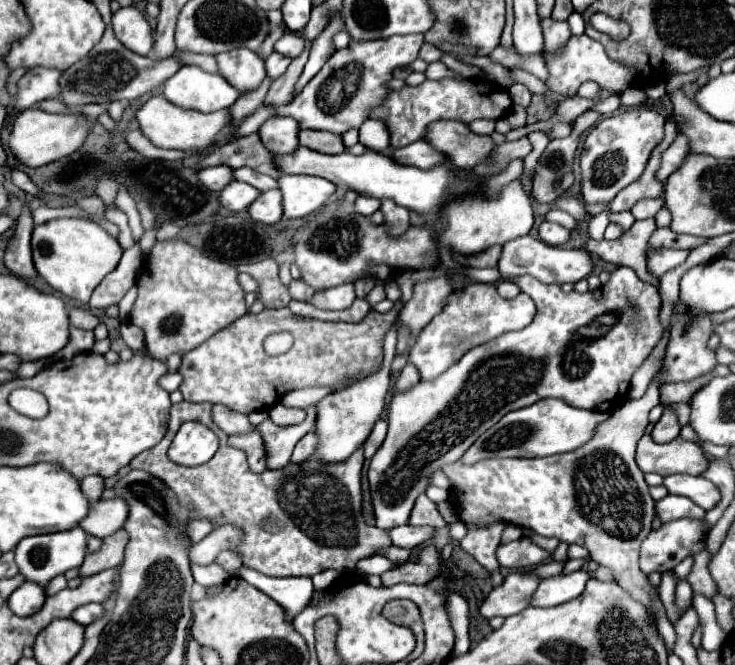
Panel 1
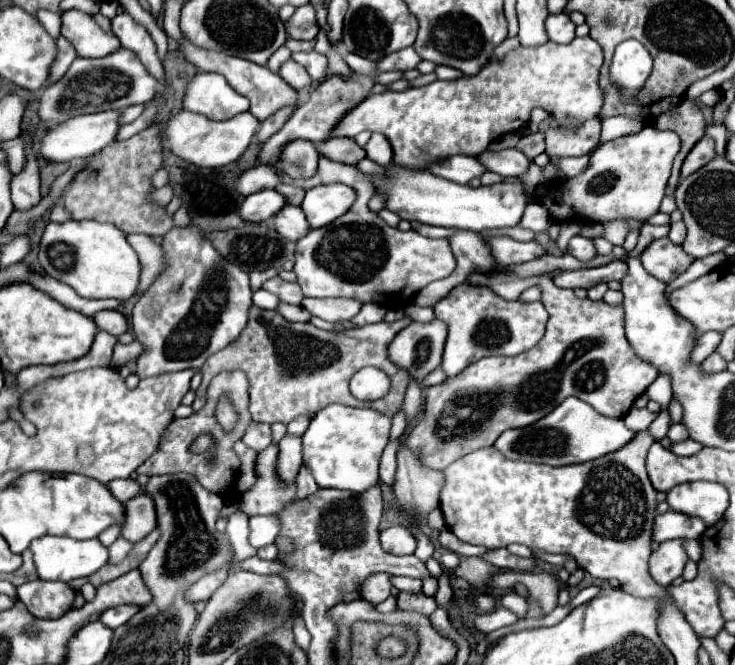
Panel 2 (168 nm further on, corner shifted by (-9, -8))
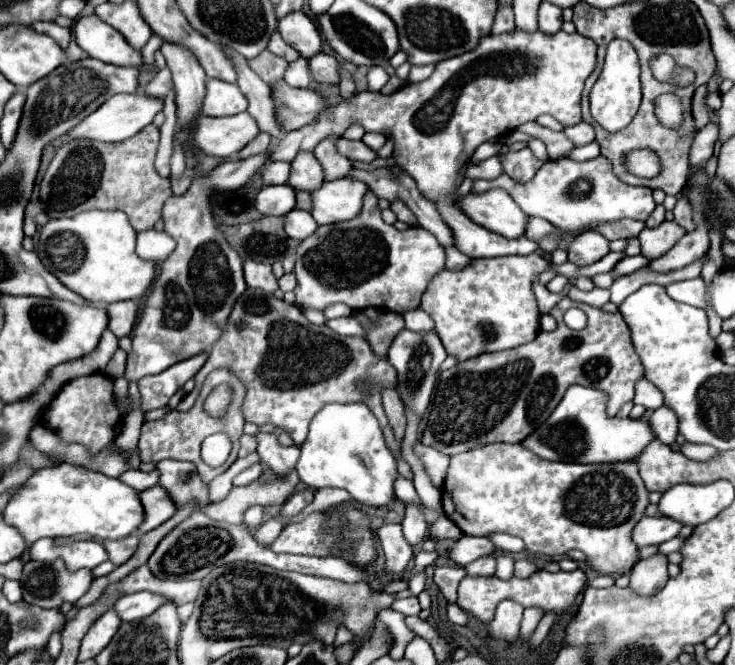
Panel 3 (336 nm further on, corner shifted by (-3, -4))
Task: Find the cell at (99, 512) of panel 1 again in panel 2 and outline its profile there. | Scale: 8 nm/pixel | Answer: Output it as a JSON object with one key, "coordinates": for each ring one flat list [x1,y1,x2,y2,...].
{"coordinates":[[135,496,133,500,125,502,125,508,127,508,127,516,123,518,123,526,121,526,121,536,125,540,137,542,157,526,155,506,149,496]]}

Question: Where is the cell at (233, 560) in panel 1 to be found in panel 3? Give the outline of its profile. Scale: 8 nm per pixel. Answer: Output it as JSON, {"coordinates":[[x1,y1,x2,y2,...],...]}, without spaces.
{"coordinates":[[271,518,271,520,263,522,263,524,257,528,255,540,257,540,259,544,263,544,263,546,269,546,269,544,281,534,281,530,283,530,283,524,281,524,277,518]]}

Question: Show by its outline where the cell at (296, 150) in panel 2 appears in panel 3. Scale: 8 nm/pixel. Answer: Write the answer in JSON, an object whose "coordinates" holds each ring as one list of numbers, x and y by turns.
{"coordinates":[[299,152,297,158,291,162,289,186,311,194,315,192,315,188,321,188,323,182,325,182,325,174,317,158,311,152]]}

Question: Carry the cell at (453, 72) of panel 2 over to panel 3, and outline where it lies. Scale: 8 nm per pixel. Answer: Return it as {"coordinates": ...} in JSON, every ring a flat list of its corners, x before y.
{"coordinates":[[429,64,429,66,413,66,407,80,409,80,409,82,421,82,421,80,429,78,431,72,433,72,433,64]]}

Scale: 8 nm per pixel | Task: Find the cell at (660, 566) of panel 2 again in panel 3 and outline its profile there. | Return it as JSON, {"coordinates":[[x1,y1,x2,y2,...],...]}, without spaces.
{"coordinates":[[655,554,647,560,639,560,631,574,629,574,631,582,629,588,641,596,653,596,657,594,669,580,667,574,667,556]]}

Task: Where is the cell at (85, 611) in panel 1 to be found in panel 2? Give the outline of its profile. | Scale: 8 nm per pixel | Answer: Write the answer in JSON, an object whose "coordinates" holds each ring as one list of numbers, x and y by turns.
{"coordinates":[[115,606,115,608,109,608,107,612,101,614,101,622,107,624,107,628,119,628,123,626,131,616,135,616,137,612,141,610,141,606]]}

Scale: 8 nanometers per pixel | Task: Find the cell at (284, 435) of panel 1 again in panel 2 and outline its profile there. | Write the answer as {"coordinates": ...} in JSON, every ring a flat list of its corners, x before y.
{"coordinates":[[271,444,263,452,259,452,259,458,257,458,259,480,241,498,241,510,245,514,249,516,275,514,295,498,295,484,283,484,283,480,279,480,279,474,275,468,277,456,279,456,277,444]]}

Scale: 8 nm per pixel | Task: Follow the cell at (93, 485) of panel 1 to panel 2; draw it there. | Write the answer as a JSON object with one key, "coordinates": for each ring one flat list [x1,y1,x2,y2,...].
{"coordinates":[[127,478,127,480,111,480,107,484,107,488,119,502,127,502,133,496,137,496,137,492,139,492,139,484,135,480,131,480,131,478]]}

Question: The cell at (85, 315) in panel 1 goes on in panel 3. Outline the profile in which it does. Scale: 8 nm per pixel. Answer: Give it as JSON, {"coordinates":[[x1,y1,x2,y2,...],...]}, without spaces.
{"coordinates":[[125,300,125,302,115,302,109,308,109,330,117,336,129,336,133,330,133,324,137,320,139,312,139,302,137,300]]}

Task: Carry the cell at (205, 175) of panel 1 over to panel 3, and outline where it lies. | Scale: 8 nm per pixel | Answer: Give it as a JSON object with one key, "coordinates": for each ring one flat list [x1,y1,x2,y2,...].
{"coordinates":[[275,162,267,164,261,172,265,184,287,184,289,180,289,162]]}

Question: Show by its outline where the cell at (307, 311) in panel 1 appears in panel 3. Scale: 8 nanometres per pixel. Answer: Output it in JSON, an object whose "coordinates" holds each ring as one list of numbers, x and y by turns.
{"coordinates":[[353,316,331,319,327,322,327,326,339,336,363,336,365,334,363,326]]}

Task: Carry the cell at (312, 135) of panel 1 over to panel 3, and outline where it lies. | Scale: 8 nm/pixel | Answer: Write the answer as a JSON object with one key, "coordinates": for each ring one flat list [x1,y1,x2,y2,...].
{"coordinates":[[339,138,337,140,337,150,347,156,349,160,359,160,359,162,373,162,377,156,377,152,373,152,369,146,365,146,363,142,355,142,355,140,347,140,347,138]]}

